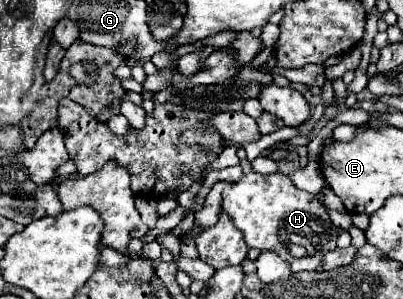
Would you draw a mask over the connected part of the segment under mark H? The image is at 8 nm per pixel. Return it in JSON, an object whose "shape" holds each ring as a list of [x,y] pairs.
{"shape":[[[247,173],[237,183],[223,191],[223,211],[233,225],[243,233],[249,247],[261,251],[275,251],[283,257],[293,273],[321,269],[323,255],[337,247],[339,229],[331,223],[325,207],[315,195],[297,189],[283,173]]]}

